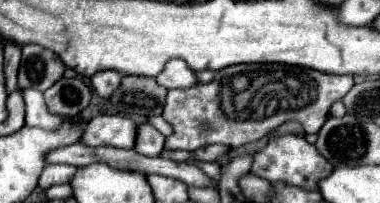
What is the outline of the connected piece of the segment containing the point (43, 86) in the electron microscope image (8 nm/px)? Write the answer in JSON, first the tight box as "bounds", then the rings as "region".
{"bounds":[17,44,65,92],"region":[[[25,44],[17,88],[19,90],[35,88],[39,92],[45,92],[63,76],[63,72],[65,64],[53,50],[43,48],[39,44]]]}

